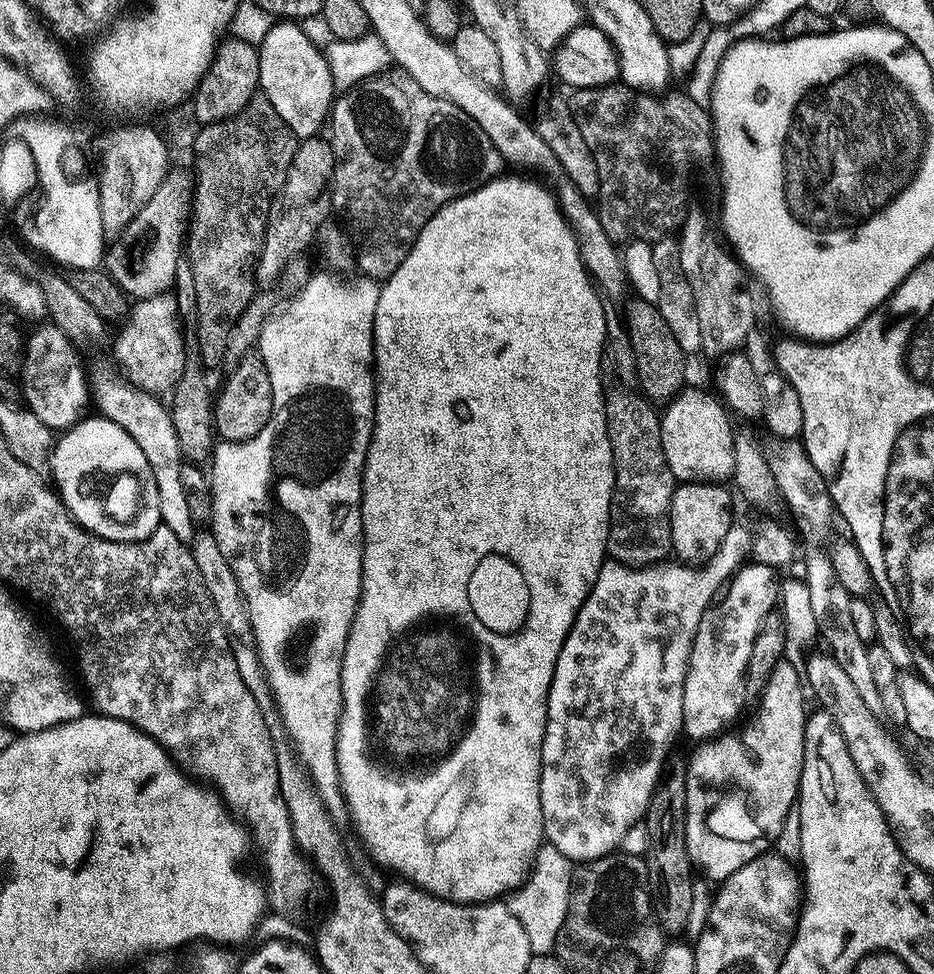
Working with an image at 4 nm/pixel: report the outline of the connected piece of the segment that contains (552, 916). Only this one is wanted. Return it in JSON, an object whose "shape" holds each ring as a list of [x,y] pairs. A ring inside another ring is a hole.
{"shape":[[[547,842],[541,843],[523,883],[507,897],[510,914],[514,914],[514,918],[522,924],[533,953],[548,954],[555,949],[570,902],[573,867],[573,861],[568,860],[562,850]]]}

